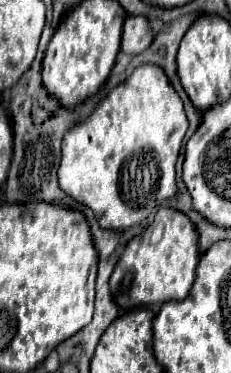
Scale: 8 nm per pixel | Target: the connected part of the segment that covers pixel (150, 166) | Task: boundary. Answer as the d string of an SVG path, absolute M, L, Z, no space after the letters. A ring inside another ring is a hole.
M142 65L126 81L116 85L82 123L78 123L64 135L62 161L58 167L60 187L64 187L64 191L72 199L88 205L96 213L98 223L104 229L122 231L132 225L138 225L140 221L148 219L164 199L170 199L176 193L176 161L186 129L188 119L184 113L182 99L168 83L168 77L162 67Z

